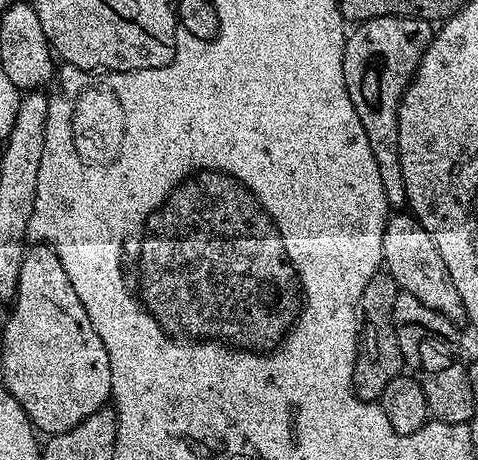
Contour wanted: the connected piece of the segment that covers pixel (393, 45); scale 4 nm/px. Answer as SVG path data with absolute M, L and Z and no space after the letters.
M375 17L366 23L356 24L345 40L343 81L347 85L351 105L355 105L355 113L359 113L363 133L367 133L371 153L375 153L375 165L379 165L385 196L393 209L406 206L403 169L399 161L397 110L434 34L434 28L422 19Z

